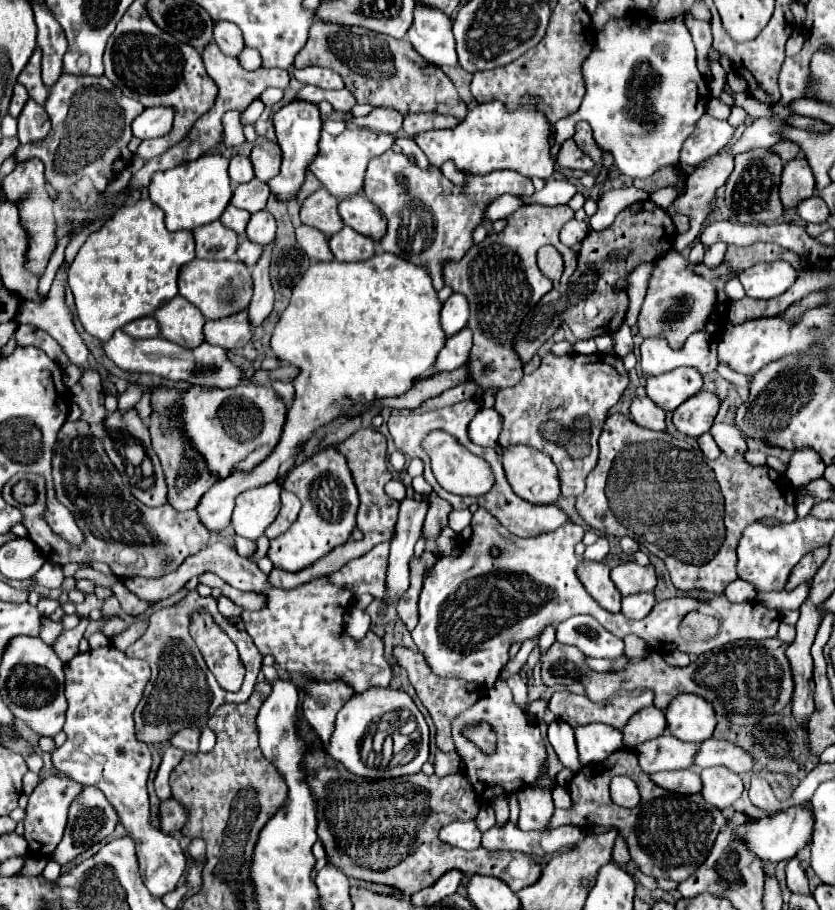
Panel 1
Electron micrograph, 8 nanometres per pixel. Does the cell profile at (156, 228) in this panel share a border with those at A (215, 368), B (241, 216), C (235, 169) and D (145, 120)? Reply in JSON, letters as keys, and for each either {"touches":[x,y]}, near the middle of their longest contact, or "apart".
{"A":{"touches":[113,334]},"B":"apart","C":"apart","D":"apart"}

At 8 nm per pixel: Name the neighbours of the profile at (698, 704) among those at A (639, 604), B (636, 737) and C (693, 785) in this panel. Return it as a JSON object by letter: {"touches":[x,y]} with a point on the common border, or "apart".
{"A":"apart","B":{"touches":[666,720]},"C":"apart"}

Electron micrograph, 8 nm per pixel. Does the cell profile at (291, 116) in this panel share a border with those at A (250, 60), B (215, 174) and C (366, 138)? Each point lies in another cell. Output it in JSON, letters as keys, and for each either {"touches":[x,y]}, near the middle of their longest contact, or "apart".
{"A":"apart","B":"apart","C":{"touches":[316,151]}}

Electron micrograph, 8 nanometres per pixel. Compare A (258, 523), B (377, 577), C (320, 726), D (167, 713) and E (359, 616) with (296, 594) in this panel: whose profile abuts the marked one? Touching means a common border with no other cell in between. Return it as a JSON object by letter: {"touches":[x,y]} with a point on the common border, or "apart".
{"A":"apart","B":{"touches":[340,586]},"C":{"touches":[333,680]},"D":{"touches":[251,636]},"E":{"touches":[347,633]}}

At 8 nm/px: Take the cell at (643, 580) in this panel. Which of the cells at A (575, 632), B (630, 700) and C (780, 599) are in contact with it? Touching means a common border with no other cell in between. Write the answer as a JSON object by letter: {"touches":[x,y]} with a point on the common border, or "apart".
{"A":"apart","B":"apart","C":"apart"}

